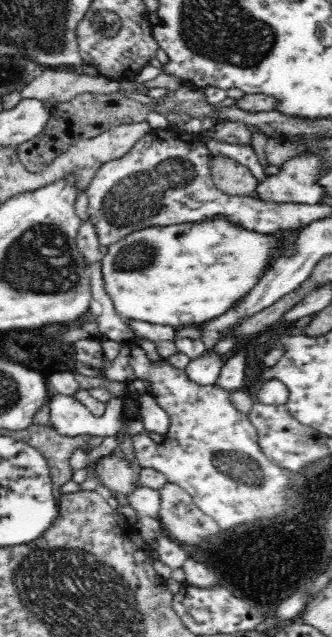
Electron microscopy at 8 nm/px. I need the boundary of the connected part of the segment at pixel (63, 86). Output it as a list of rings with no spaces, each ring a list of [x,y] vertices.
[[[54,69],[44,70],[34,81],[22,88],[21,95],[24,98],[55,99],[55,101],[67,102],[80,93],[108,94],[118,92],[119,82],[106,77],[90,77],[86,74],[59,71]]]

